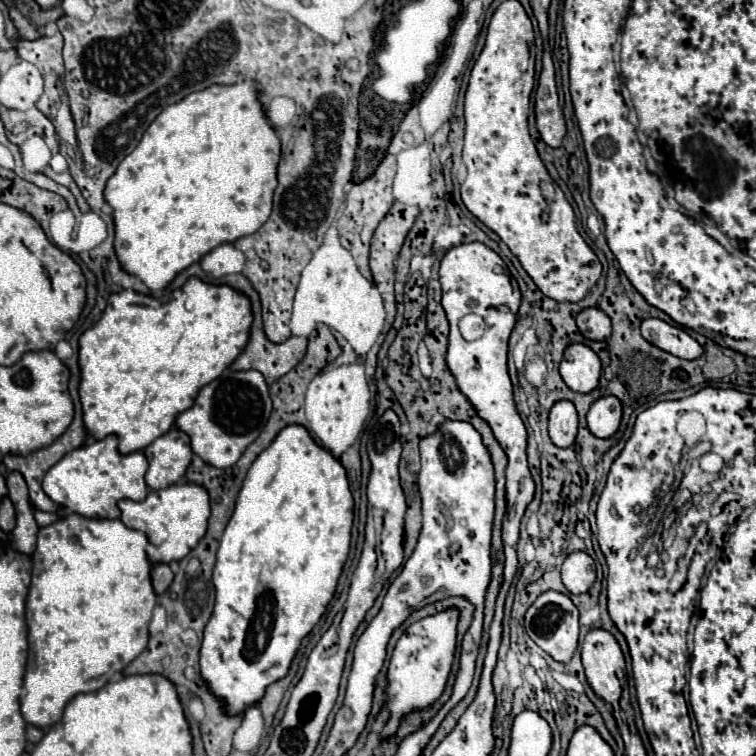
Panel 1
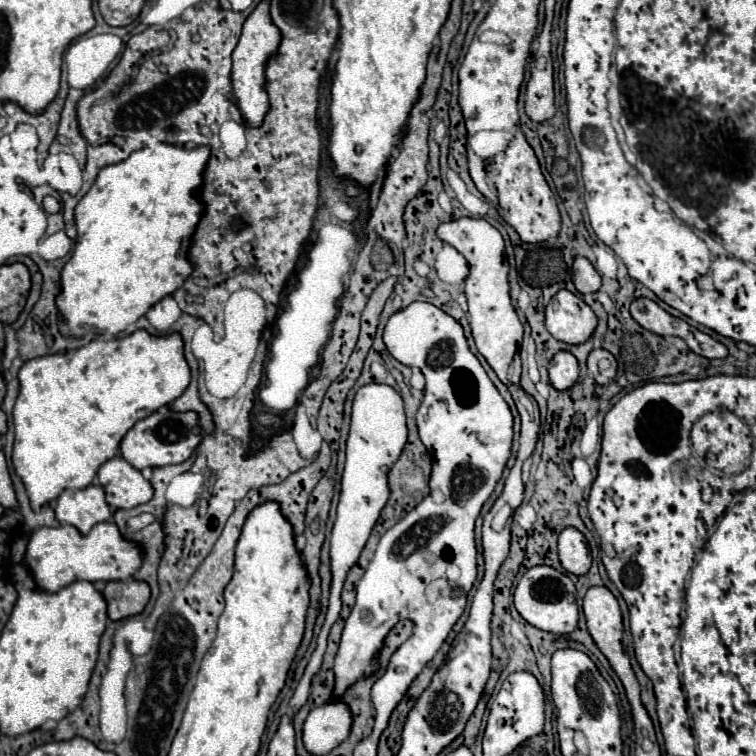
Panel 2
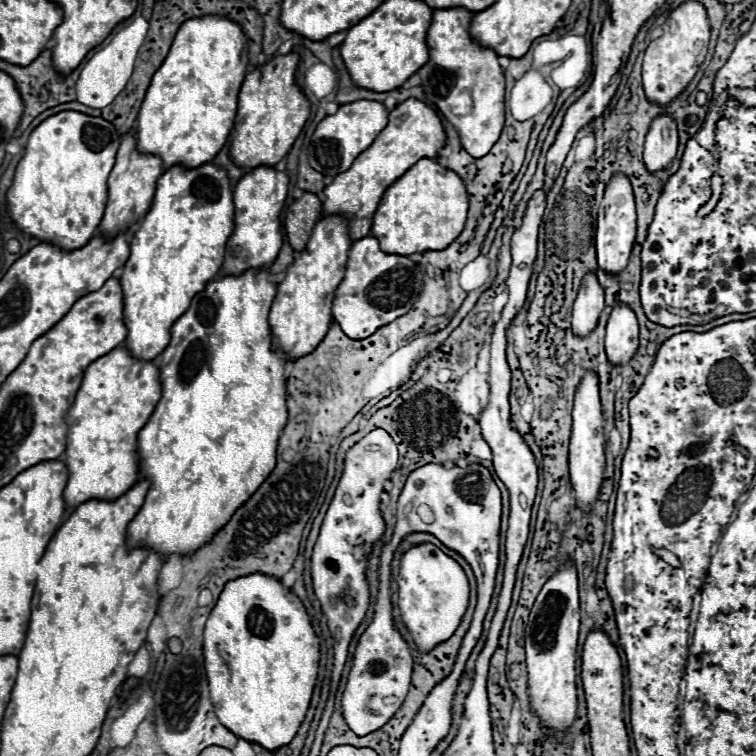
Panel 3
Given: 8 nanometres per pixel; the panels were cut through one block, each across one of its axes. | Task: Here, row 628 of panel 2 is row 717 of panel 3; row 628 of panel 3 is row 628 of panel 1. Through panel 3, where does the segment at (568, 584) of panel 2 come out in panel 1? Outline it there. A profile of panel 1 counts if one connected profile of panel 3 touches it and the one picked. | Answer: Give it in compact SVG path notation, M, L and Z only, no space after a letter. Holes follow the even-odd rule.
M554 590L542 592L534 600L534 604L526 610L524 628L526 628L528 636L544 652L548 652L554 660L570 662L570 658L574 656L576 646L578 646L578 608L574 606L574 602L566 594L560 594L560 592L554 592Z

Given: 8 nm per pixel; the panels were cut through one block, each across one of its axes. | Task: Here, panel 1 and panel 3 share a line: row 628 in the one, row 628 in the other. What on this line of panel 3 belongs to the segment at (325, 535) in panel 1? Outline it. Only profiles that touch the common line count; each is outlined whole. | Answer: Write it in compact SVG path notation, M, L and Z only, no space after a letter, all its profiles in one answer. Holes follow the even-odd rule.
M248 574L246 578L230 580L224 586L224 590L222 590L216 606L208 614L206 628L204 628L204 668L206 668L206 676L208 676L208 684L210 684L210 698L212 698L212 704L214 704L214 712L218 716L218 720L230 732L234 732L242 740L248 740L252 744L260 744L266 750L276 750L278 746L286 746L286 742L290 742L296 736L296 732L298 732L298 728L300 728L300 724L304 720L304 714L308 710L312 688L316 684L318 660L320 660L320 644L318 644L318 638L316 638L316 634L314 634L314 630L310 626L308 614L304 612L304 606L298 600L298 596L294 596L288 588L284 588L280 584L280 580L266 578L264 574Z

